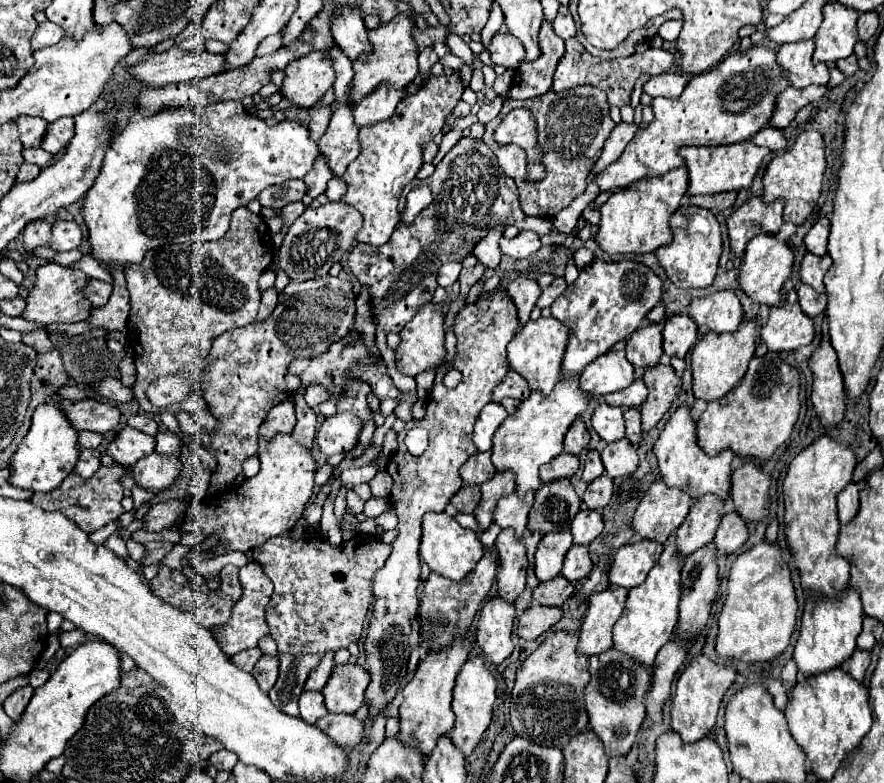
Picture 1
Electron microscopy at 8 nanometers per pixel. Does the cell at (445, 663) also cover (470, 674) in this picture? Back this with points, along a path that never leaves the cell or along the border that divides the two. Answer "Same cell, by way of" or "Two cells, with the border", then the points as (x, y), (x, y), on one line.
Two cells, with the border (449, 735), (456, 721), (456, 715), (451, 705), (456, 676), (458, 676), (458, 672), (460, 672), (462, 666), (469, 658)

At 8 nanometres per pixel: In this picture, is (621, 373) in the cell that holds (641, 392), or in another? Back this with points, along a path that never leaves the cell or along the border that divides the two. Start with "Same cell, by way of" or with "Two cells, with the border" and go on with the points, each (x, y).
Two cells, with the border (602, 399), (606, 394), (616, 393), (631, 386), (635, 380), (635, 369)

